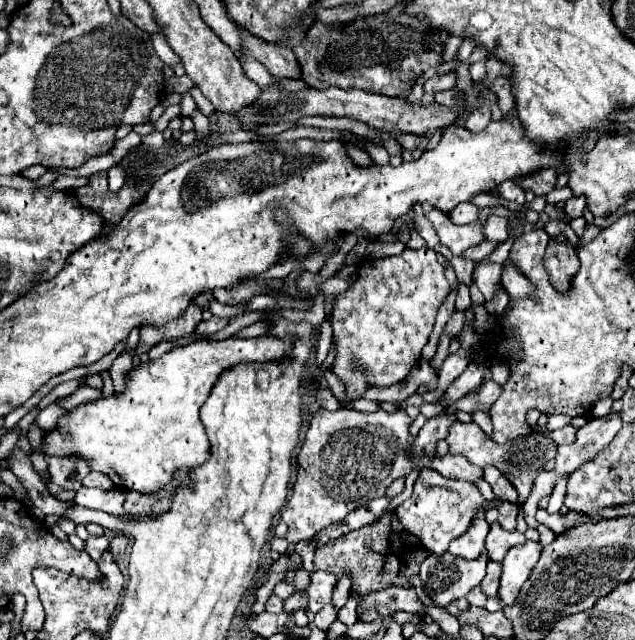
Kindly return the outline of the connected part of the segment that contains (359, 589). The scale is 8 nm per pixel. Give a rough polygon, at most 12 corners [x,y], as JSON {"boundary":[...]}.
{"boundary":[[395,513],[333,539],[315,569],[351,577],[349,595],[413,587],[429,555],[405,547]]}

